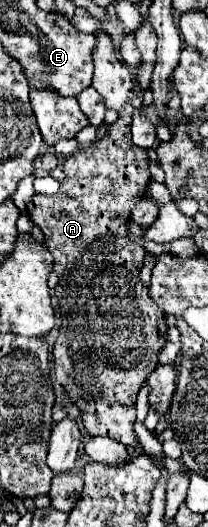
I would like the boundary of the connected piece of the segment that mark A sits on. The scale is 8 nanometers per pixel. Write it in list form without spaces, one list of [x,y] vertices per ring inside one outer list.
[[[131,114],[119,116],[101,140],[77,150],[61,166],[65,172],[63,190],[53,196],[35,194],[27,204],[29,218],[45,234],[45,246],[55,258],[53,272],[59,276],[53,296],[61,312],[59,338],[53,346],[55,376],[69,398],[81,408],[85,430],[91,436],[115,438],[141,454],[143,448],[139,448],[133,430],[135,400],[143,380],[155,370],[159,350],[167,342],[167,324],[163,312],[159,314],[149,290],[139,280],[145,248],[131,242],[127,232],[131,210],[143,198],[151,180],[147,152],[131,140]]]

